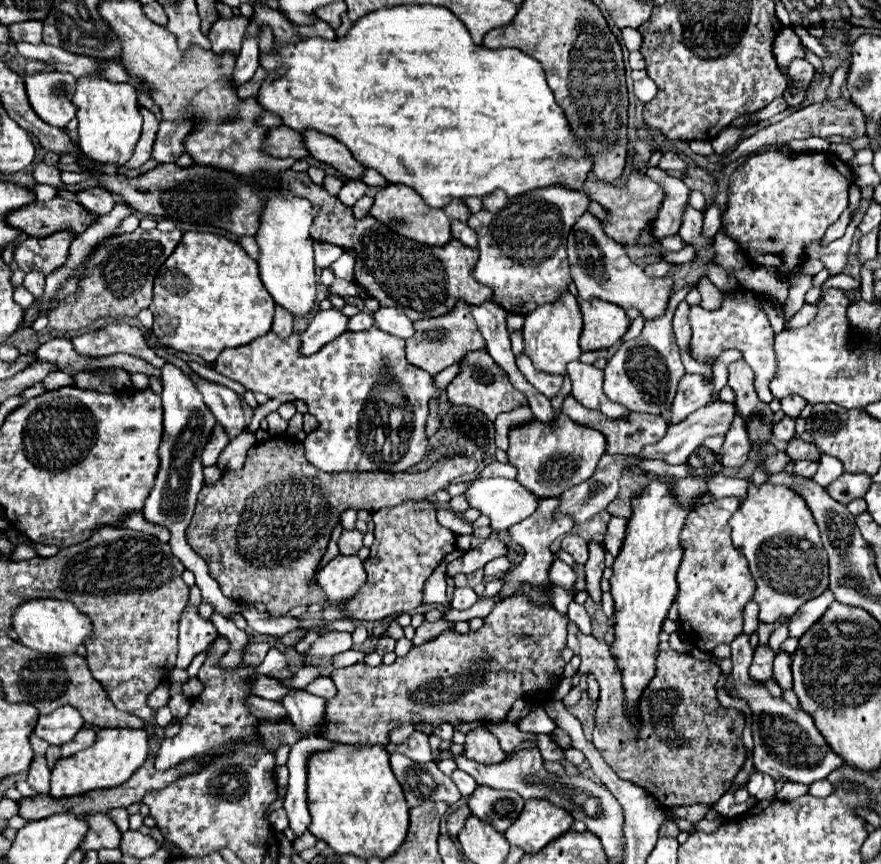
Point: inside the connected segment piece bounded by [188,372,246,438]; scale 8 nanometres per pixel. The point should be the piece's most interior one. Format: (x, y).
(225, 405)

